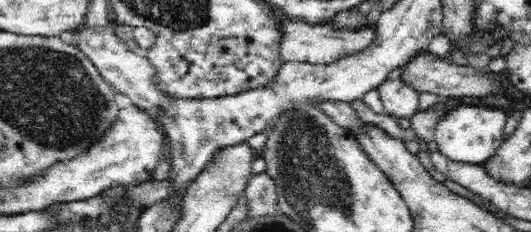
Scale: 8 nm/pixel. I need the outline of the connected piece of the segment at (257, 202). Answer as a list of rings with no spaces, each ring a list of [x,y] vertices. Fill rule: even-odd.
[[[267,170],[252,175],[247,181],[246,191],[250,200],[250,216],[273,214],[279,211],[277,184]]]

